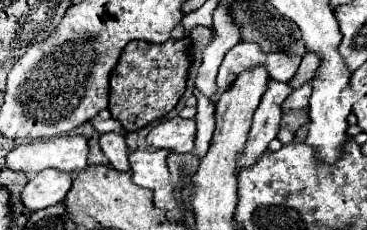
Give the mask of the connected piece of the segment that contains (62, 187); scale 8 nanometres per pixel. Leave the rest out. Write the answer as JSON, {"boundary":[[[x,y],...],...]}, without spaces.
{"boundary":[[[44,169],[28,181],[26,189],[22,191],[22,203],[30,211],[62,203],[66,199],[66,193],[70,191],[72,181],[72,173],[62,173],[60,169]]]}

